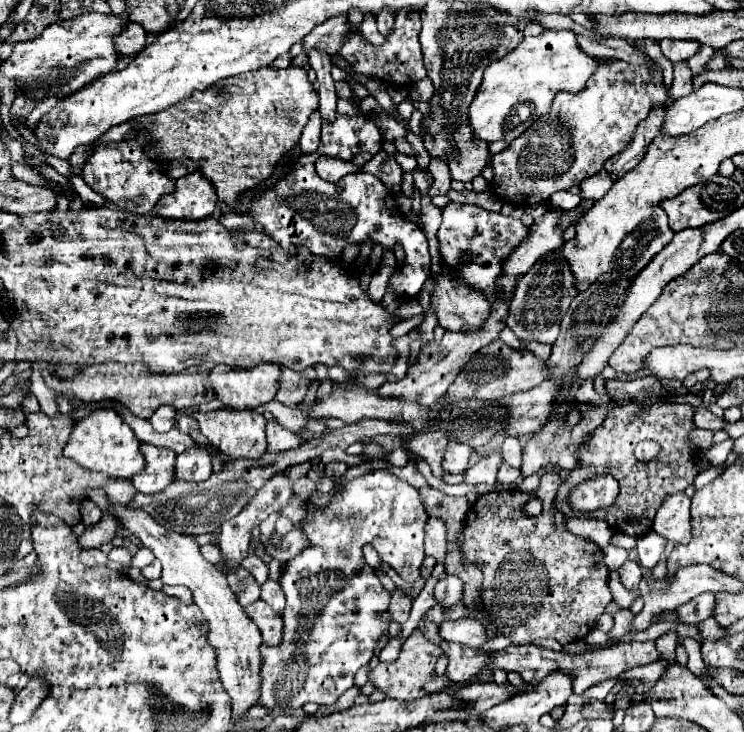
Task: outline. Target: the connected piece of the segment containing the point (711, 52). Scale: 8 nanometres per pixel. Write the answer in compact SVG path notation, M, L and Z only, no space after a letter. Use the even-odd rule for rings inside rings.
M701 46L701 50L687 60L687 66L689 66L693 78L697 78L697 76L701 76L701 74L707 72L706 64L713 56L715 56L715 48Z

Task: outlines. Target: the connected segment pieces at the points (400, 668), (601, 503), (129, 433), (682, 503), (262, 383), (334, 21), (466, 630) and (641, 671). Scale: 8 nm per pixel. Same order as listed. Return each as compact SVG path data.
M413 630L413 634L403 644L399 658L393 664L377 664L369 672L369 682L373 682L375 688L385 692L387 698L401 698L401 700L423 698L427 694L433 694L431 682L433 682L433 678L437 678L433 672L435 672L435 662L439 656L441 656L441 648L435 646L433 642L425 640L425 636L419 630Z
M593 476L571 490L567 504L573 508L573 512L591 514L601 508L609 508L617 500L619 484L613 480L613 476Z
M109 408L93 410L83 420L79 420L73 426L63 454L67 458L73 458L83 468L103 472L111 478L131 478L141 472L141 468L145 468L145 458L139 450L139 440L133 436L133 430L121 420L121 416Z
M685 492L665 496L661 508L657 510L653 530L663 538L679 544L689 544L691 540L691 500Z
M217 364L209 372L211 386L217 398L227 408L233 408L233 410L249 410L271 402L279 388L279 376L281 376L281 368L277 364L257 364L255 368L229 368L225 364Z
M333 16L325 20L325 24L319 24L317 28L313 28L313 32L309 32L309 36L305 36L303 40L305 50L323 48L331 56L337 54L337 50L341 50L341 44L345 44L349 36L349 28L345 26L345 22L347 22L347 16Z
M473 618L443 622L441 624L441 638L449 640L449 642L461 642L471 648L481 648L487 642L483 624Z
M657 660L653 664L647 664L647 666L639 666L639 668L633 668L625 674L621 674L621 678L633 678L633 680L643 680L645 682L645 692L649 692L649 688L659 680L659 676L665 672L665 668L668 667L667 660Z

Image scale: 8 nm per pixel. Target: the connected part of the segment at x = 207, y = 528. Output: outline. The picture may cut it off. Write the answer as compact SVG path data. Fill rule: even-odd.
M361 420L357 424L349 424L341 430L333 430L331 434L323 434L323 438L315 438L311 442L301 444L297 450L289 450L281 456L271 456L265 454L257 460L229 460L225 464L225 468L219 474L213 474L209 480L203 482L173 482L169 488L165 488L165 492L153 494L153 496L145 496L145 494L137 494L137 498L129 504L135 508L143 508L145 512L149 512L153 516L153 520L157 520L157 524L173 530L173 532L181 532L181 534L209 534L213 530L217 530L225 520L231 520L233 516L237 516L237 512L241 512L241 508L245 508L245 504L249 504L251 496L261 488L261 484L265 484L273 474L277 474L277 470L285 470L289 466L297 466L297 464L305 464L309 462L309 458L317 458L321 452L329 450L329 448L347 448L355 442L361 442L367 436L377 436L377 434L411 434L413 426L409 424L391 424L385 420Z

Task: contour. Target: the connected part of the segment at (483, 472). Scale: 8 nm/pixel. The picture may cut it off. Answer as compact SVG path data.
M494 452L485 456L479 464L471 466L465 472L465 484L477 486L477 484L495 484L497 482L497 468L501 464L501 454Z

